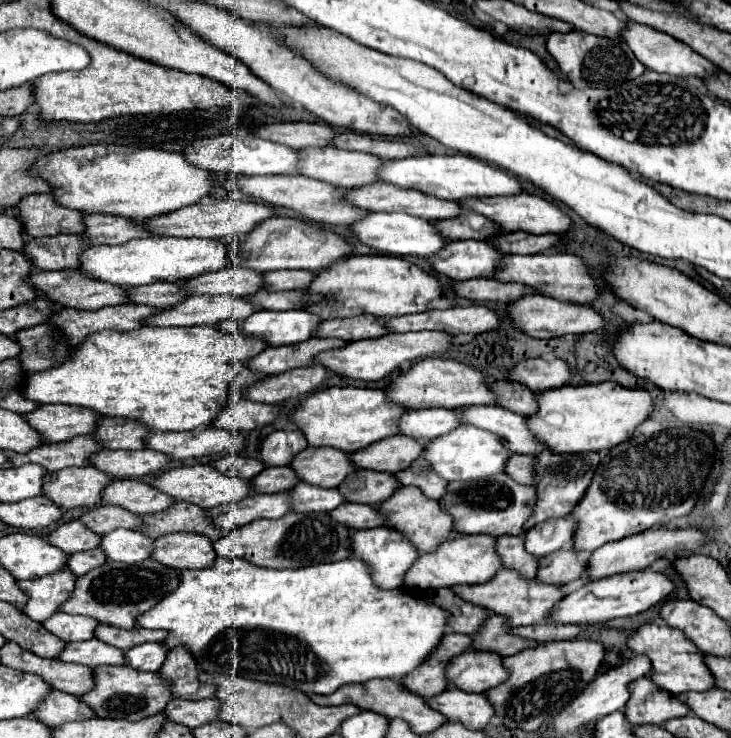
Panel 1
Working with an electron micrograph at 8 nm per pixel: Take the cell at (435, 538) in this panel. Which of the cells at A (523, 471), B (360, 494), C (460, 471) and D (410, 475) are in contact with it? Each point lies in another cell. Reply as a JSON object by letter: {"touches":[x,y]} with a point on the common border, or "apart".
{"A":"apart","B":{"touches":[391,496]},"C":"apart","D":{"touches":[422,491]}}

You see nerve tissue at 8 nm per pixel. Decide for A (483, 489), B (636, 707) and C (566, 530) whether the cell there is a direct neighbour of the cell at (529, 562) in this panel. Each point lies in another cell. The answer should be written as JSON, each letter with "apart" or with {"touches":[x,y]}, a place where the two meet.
{"A":{"touches":[509,534]},"B":"apart","C":{"touches":[526,549]}}

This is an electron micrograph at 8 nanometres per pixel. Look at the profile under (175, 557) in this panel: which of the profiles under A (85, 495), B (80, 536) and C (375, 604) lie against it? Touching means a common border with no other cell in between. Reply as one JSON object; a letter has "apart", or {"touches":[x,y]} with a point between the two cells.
{"A":"apart","B":"apart","C":{"touches":[201,568]}}

